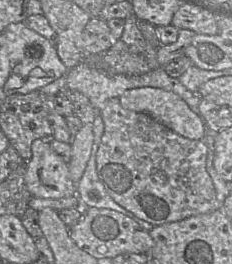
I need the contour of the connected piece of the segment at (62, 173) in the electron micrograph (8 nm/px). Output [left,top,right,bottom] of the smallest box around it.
[25,139,76,198]

